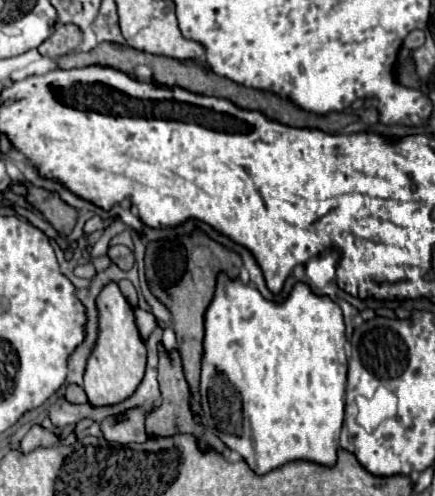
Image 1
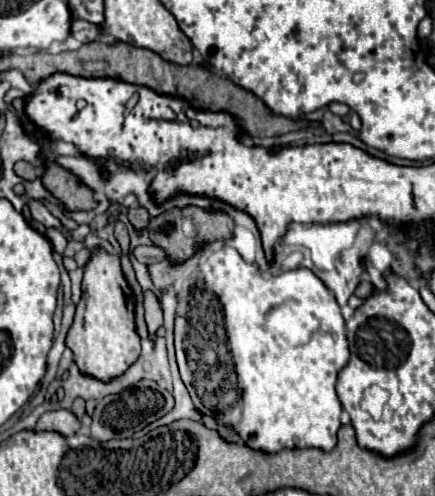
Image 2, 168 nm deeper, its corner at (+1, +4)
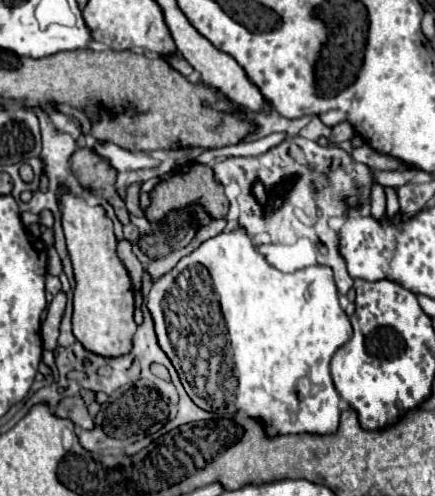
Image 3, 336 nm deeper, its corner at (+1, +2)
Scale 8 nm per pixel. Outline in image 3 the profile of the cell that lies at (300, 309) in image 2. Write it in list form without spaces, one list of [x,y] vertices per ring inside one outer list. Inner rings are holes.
[[[244,229],[224,231],[204,241],[192,255],[180,259],[176,269],[154,283],[148,295],[148,309],[156,323],[160,347],[176,367],[188,397],[200,409],[216,415],[244,411],[262,423],[268,437],[336,433],[340,395],[330,377],[330,361],[334,353],[348,343],[352,327],[338,303],[330,267],[312,265],[296,273],[280,273],[254,249]]]

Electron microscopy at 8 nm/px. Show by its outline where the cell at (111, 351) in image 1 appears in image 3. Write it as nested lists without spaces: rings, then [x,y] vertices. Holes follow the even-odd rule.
[[[62,189],[60,191],[60,209],[62,209],[62,227],[66,233],[68,253],[74,265],[74,315],[72,315],[72,333],[82,343],[82,347],[100,357],[122,357],[132,351],[132,337],[136,333],[134,323],[134,289],[128,277],[124,263],[116,253],[116,237],[112,221],[104,215],[102,207],[88,207],[82,197]]]

